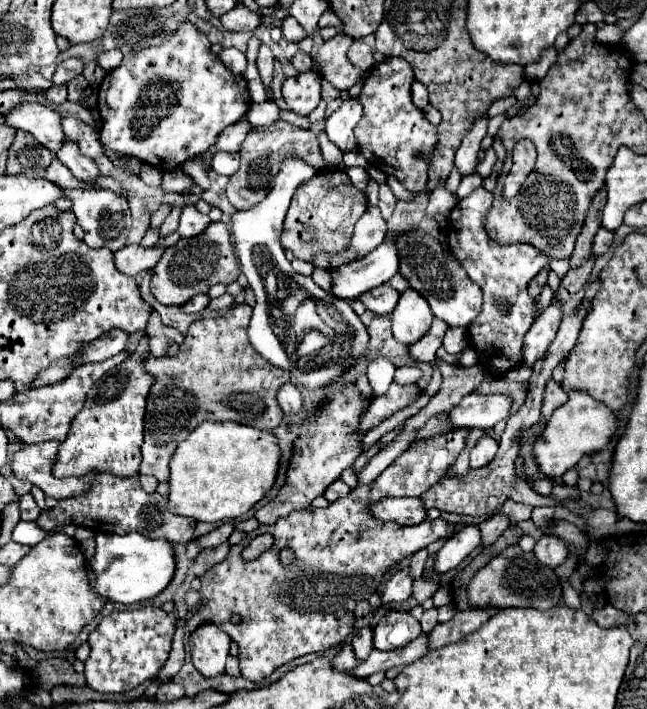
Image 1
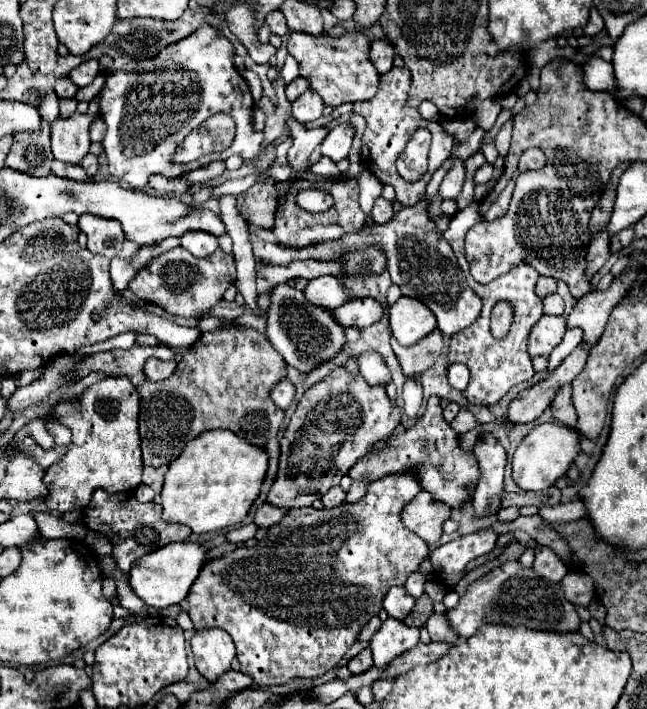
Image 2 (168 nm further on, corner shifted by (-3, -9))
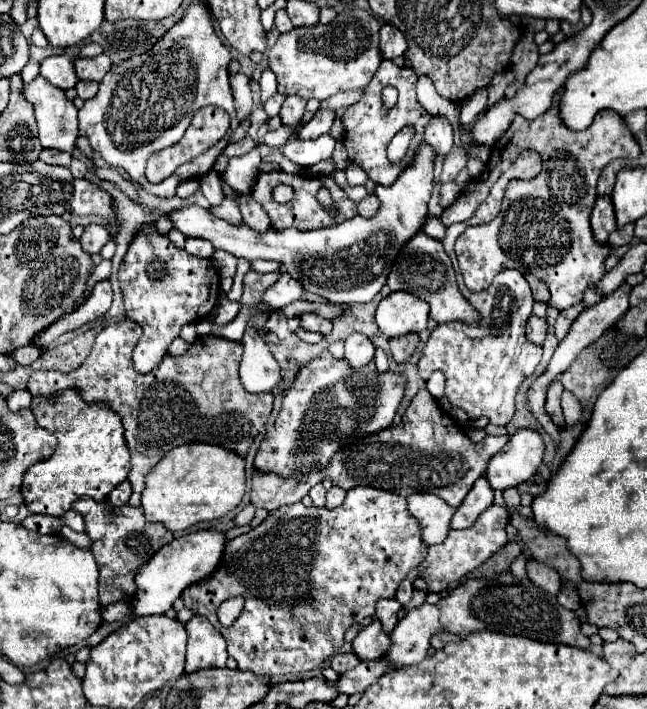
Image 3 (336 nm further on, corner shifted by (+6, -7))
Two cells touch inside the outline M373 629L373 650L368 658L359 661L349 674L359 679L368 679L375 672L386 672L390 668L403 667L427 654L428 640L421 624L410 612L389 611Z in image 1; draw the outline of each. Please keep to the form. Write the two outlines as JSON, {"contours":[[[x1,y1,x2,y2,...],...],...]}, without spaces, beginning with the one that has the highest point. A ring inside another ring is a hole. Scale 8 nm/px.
{"contours":[[[389,611,373,629,373,649,397,650,422,635,421,624,410,612]],[[422,633,420,637,412,639,412,642,397,648,397,650,373,649,368,658,359,661,349,674,359,679,368,679,368,676,375,674,375,672,386,672,390,668,406,666,422,657,423,654,427,654,429,651,427,644,427,636]]]}

